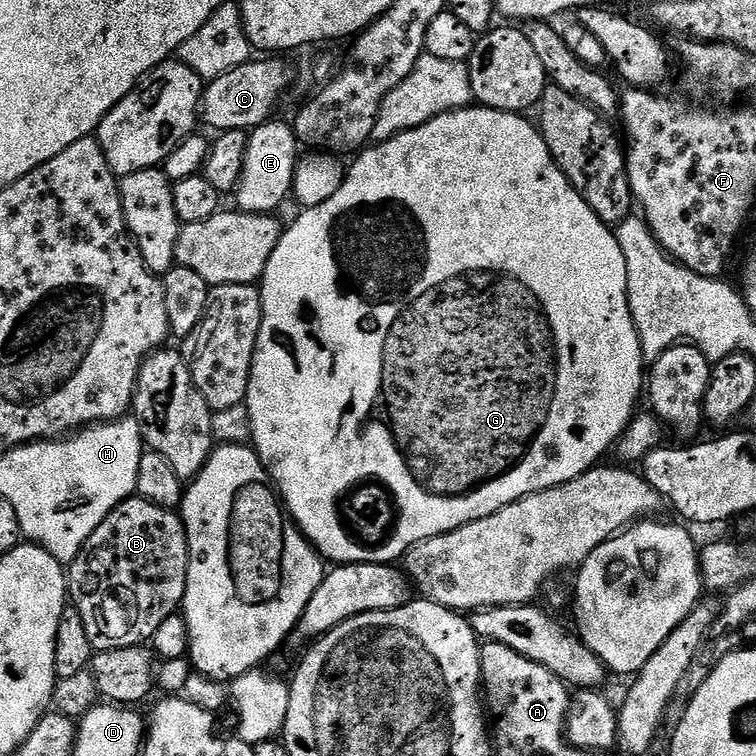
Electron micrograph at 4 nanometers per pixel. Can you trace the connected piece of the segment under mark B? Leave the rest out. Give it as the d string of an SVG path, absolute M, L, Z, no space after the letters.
M133 495L124 500L86 538L78 558L67 565L68 594L76 613L86 622L88 637L101 640L104 648L125 648L135 644L147 645L162 622L177 615L186 594L188 569L188 543L184 521L173 509L163 508L154 502Z

